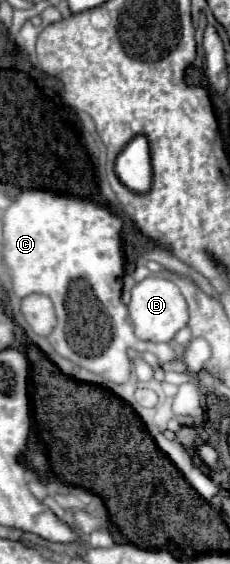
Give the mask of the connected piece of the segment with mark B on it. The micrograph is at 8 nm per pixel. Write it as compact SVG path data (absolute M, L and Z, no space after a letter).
M149 276L141 282L137 282L131 290L131 302L129 302L129 314L135 326L135 334L141 340L147 342L171 342L171 338L187 326L189 322L189 310L187 302L179 288L163 278L163 276Z

